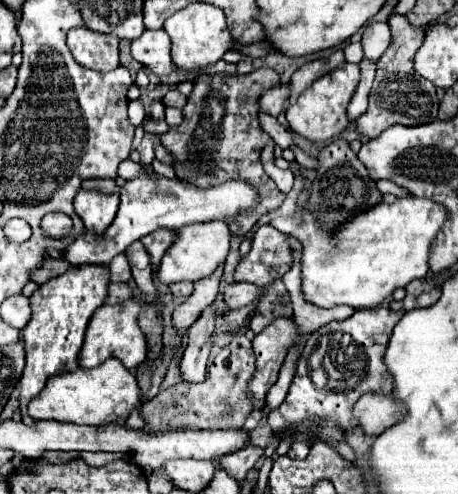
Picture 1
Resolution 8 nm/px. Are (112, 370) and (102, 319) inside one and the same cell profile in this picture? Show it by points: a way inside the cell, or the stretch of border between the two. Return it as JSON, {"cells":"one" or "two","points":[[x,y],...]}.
{"cells":"two","points":[[80,367],[96,368],[108,359],[117,358],[117,360],[122,362],[123,366],[127,367],[127,370],[133,372]]}

